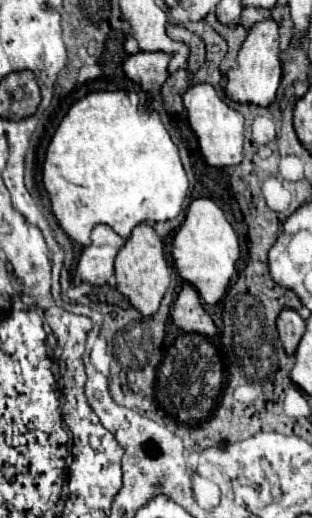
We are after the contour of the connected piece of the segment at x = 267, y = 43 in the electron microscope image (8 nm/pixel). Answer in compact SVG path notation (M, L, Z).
M264 19L248 31L238 51L236 67L232 67L226 73L226 97L228 99L240 101L240 103L254 103L260 107L268 107L276 99L276 89L282 77L282 69L278 61L278 37L280 37L278 23L274 19Z

